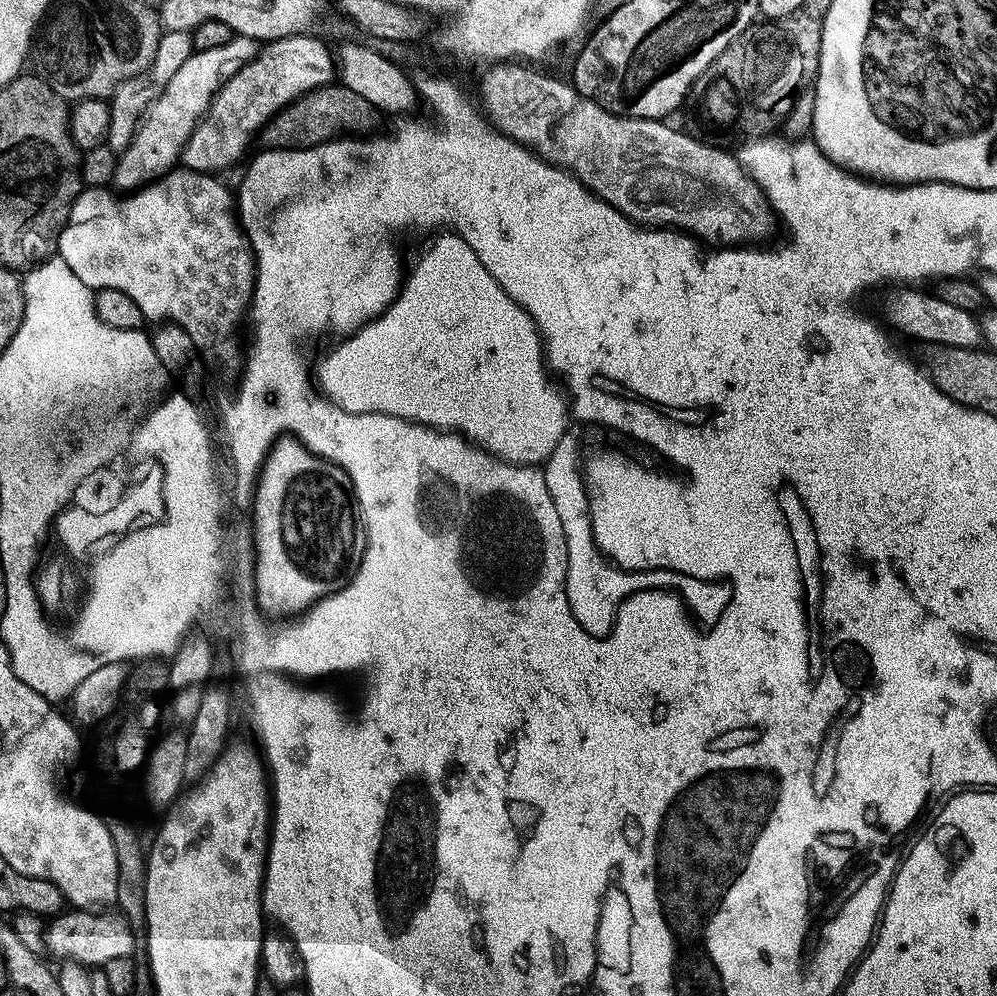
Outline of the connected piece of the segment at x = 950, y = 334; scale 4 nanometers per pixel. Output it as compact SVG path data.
M900 286L889 291L892 293L884 300L883 320L889 329L897 328L916 340L925 340L923 343L928 346L943 344L946 348L981 347L980 321L973 313L958 310L958 306L950 306L950 302L941 300L939 295L923 296L916 291L920 290L912 286Z

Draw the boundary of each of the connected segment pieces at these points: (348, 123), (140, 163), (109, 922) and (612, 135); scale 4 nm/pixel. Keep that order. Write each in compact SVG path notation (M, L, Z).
M333 82L316 88L288 104L277 116L258 133L259 147L264 150L273 148L312 148L341 138L356 138L373 131L378 110L362 94L350 90L345 84Z
M233 35L230 42L214 46L211 50L193 51L174 73L174 78L166 82L166 90L162 90L160 97L144 113L131 144L119 153L115 186L124 188L120 190L135 190L173 171L181 163L190 134L194 134L196 125L208 113L208 107L212 105L218 90L230 78L234 78L242 66L249 64L256 57L257 51L257 41L237 35Z
M68 910L57 915L47 925L44 934L47 951L64 960L60 962L75 962L85 966L103 966L114 958L132 956L135 953L137 933L123 916L111 916L108 912L111 911Z
M496 62L484 72L484 77L480 80L480 100L482 111L491 120L492 125L498 129L503 136L508 136L523 144L525 148L532 149L536 155L547 160L550 164L555 164L557 168L563 168L566 172L571 172L584 185L591 188L597 196L603 198L610 206L614 206L623 212L629 220L641 225L654 228L666 228L669 230L679 230L687 232L688 235L696 237L697 240L708 246L756 246L772 232L772 220L774 213L771 204L764 196L764 192L757 186L755 180L745 172L739 160L735 160L728 152L724 154L714 152L707 142L689 135L687 131L671 128L664 120L630 120L626 116L615 116L613 112L607 112L601 104L595 104L590 98L586 98L576 88L575 84L567 79L555 80L552 76L547 76L544 72L535 72L535 67L523 66L518 62Z

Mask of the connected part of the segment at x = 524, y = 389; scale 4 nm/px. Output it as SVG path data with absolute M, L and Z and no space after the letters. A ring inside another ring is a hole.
M448 230L443 234L433 236L436 237L429 242L428 249L424 253L407 252L394 238L389 240L388 261L392 264L392 276L396 279L396 292L388 296L388 304L384 304L380 312L372 312L372 316L368 316L368 320L364 320L361 324L356 324L356 328L348 328L348 332L333 332L328 335L326 338L328 348L320 360L320 365L317 368L315 365L314 368L315 383L327 399L347 412L386 414L394 418L409 420L411 424L425 424L426 427L435 428L441 432L455 432L464 439L472 441L476 447L489 452L491 456L505 460L507 464L543 465L551 458L553 450L558 446L565 432L569 431L570 404L561 385L550 375L540 331L537 330L530 314L522 310L522 306L518 306L518 302L514 302L514 298L510 298L510 294L502 290L502 286L498 286L490 270L482 266L478 254L474 254L474 250L470 250L468 243L457 236L455 231Z

